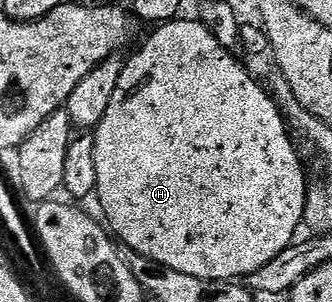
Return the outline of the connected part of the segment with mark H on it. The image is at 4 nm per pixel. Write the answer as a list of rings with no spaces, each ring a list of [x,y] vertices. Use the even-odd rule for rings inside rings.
[[[175,20],[173,22],[164,22],[157,27],[158,30],[134,55],[129,59],[125,59],[125,66],[120,72],[119,83],[116,84],[116,92],[112,94],[112,100],[109,101],[108,110],[104,113],[104,118],[100,120],[97,129],[93,131],[94,143],[96,144],[96,199],[102,205],[101,217],[104,219],[105,225],[112,231],[113,237],[119,243],[128,248],[132,248],[136,252],[140,252],[140,256],[144,256],[153,265],[167,266],[168,268],[176,268],[176,272],[184,272],[184,276],[196,276],[200,280],[212,280],[213,282],[229,282],[235,280],[249,279],[250,274],[256,272],[258,268],[264,268],[264,264],[268,264],[270,260],[276,260],[276,256],[280,256],[280,252],[284,252],[284,248],[288,248],[299,237],[298,228],[303,225],[305,216],[305,202],[308,191],[308,183],[306,184],[306,170],[302,167],[302,162],[298,159],[298,150],[294,147],[291,131],[288,129],[287,121],[284,119],[282,112],[279,110],[274,99],[271,97],[269,89],[265,85],[262,86],[257,77],[246,70],[243,63],[239,61],[235,55],[220,46],[219,40],[216,40],[214,30],[206,27],[202,22],[182,22],[183,20]]]

